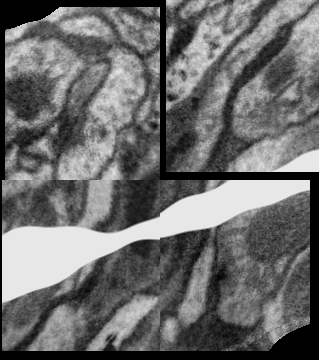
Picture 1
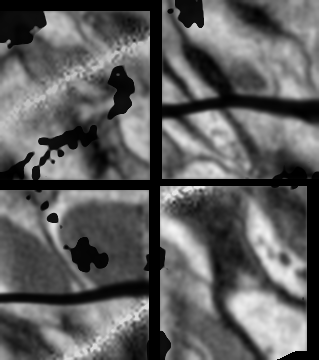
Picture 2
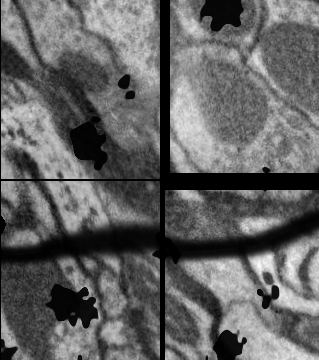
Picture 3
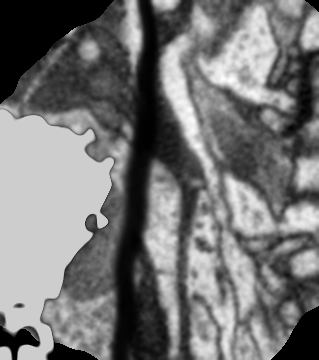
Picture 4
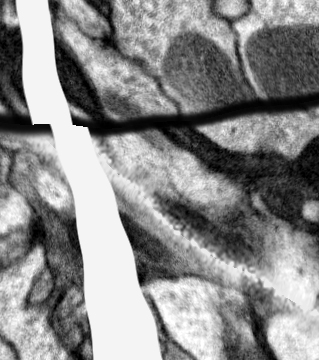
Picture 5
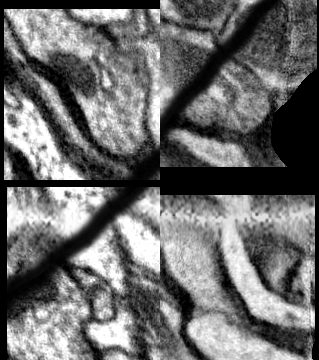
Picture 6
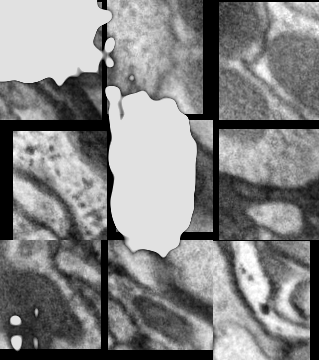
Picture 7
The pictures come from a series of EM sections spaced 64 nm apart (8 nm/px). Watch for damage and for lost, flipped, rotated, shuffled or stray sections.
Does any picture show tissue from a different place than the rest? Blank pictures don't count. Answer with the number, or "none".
none

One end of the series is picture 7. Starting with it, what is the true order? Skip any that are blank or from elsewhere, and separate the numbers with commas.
7, 3, 6, 1, 2, 4, 5

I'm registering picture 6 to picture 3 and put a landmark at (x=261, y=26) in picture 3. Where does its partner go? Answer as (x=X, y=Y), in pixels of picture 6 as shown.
(x=235, y=14)

